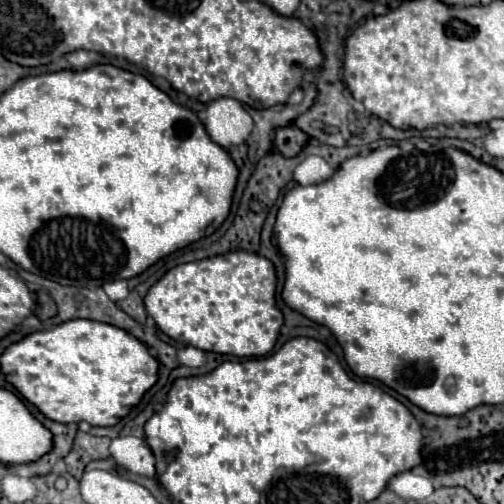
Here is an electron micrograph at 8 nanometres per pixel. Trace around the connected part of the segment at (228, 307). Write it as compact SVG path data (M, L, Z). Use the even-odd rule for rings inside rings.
M228 251L224 255L208 257L202 261L192 261L168 269L146 293L144 307L146 313L156 321L156 325L172 339L192 345L202 351L214 351L236 357L262 357L274 349L278 331L284 323L280 309L274 299L276 291L276 273L274 265L258 255L248 251Z

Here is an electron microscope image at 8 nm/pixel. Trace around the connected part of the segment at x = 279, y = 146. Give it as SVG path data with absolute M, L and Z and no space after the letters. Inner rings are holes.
M286 125L286 127L278 127L276 135L274 135L274 149L278 153L282 153L284 157L294 157L302 151L302 147L306 145L308 137L306 133L302 133L298 127L294 125Z

